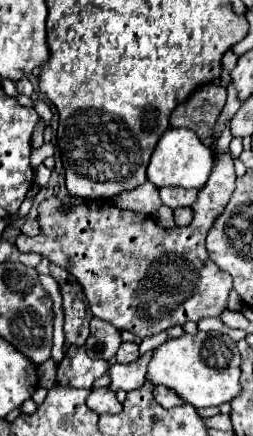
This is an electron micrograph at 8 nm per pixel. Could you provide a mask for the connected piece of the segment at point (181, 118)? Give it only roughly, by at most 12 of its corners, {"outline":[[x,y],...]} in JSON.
{"outline":[[199,88],[171,114],[173,128],[193,130],[215,144],[215,122],[227,90]]}

